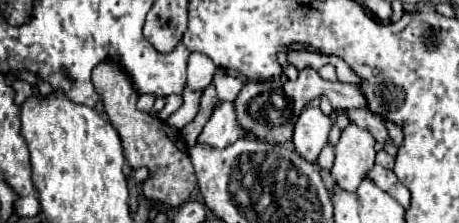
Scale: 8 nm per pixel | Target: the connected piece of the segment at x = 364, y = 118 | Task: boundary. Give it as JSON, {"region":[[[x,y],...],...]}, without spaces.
{"region":[[[367,108],[365,110],[345,110],[345,114],[347,114],[349,122],[361,126],[363,130],[369,130],[373,134],[373,138],[379,144],[383,144],[383,148],[385,148],[387,154],[391,154],[391,156],[397,154],[397,146],[391,142],[389,134],[387,134],[387,128],[385,128],[385,122],[379,116],[371,114]]]}

